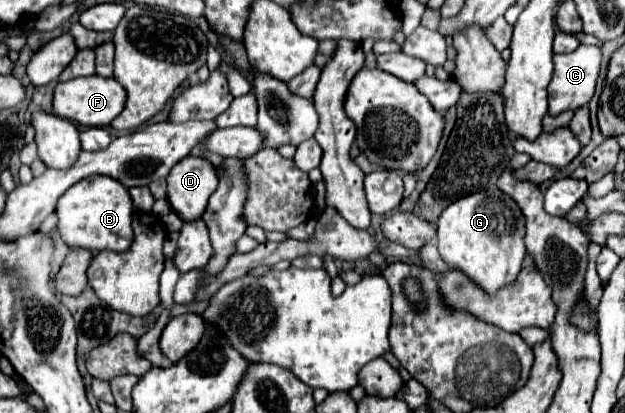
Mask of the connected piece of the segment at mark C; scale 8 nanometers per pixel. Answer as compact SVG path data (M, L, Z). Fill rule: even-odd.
M584 44L578 46L570 54L554 56L554 74L548 84L548 106L550 106L548 114L550 116L558 116L566 110L582 108L590 102L590 98L594 96L594 88L596 88L596 80L598 80L598 72L600 72L600 60L602 60L600 48L584 46Z

